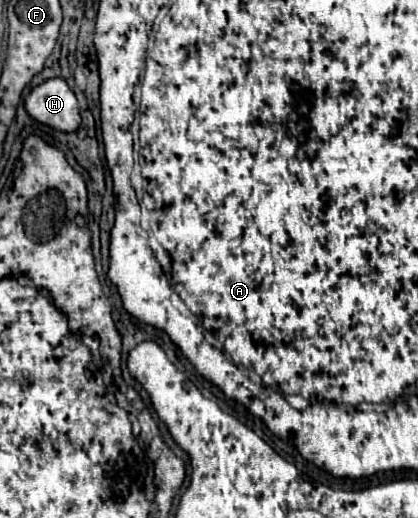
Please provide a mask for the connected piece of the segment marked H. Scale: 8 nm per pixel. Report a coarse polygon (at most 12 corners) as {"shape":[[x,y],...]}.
{"shape":[[47,79],[25,99],[33,119],[71,133],[81,125],[65,79]]}

